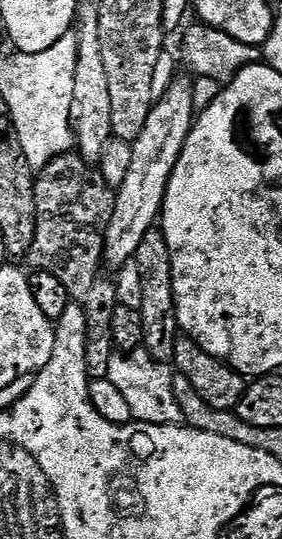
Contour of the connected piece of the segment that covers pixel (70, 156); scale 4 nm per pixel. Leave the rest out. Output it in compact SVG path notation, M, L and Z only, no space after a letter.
M77 152L61 154L59 158L53 158L46 167L37 171L34 179L36 236L32 240L28 262L31 262L34 270L43 270L56 276L56 280L60 280L60 284L64 284L64 288L68 288L71 303L77 304L86 314L84 360L86 361L86 372L94 380L110 377L110 361L116 352L112 340L112 312L119 306L117 288L110 278L109 280L102 278L104 236L108 228L108 220L114 211L115 193L115 187L107 184L102 178L101 169L86 162Z

